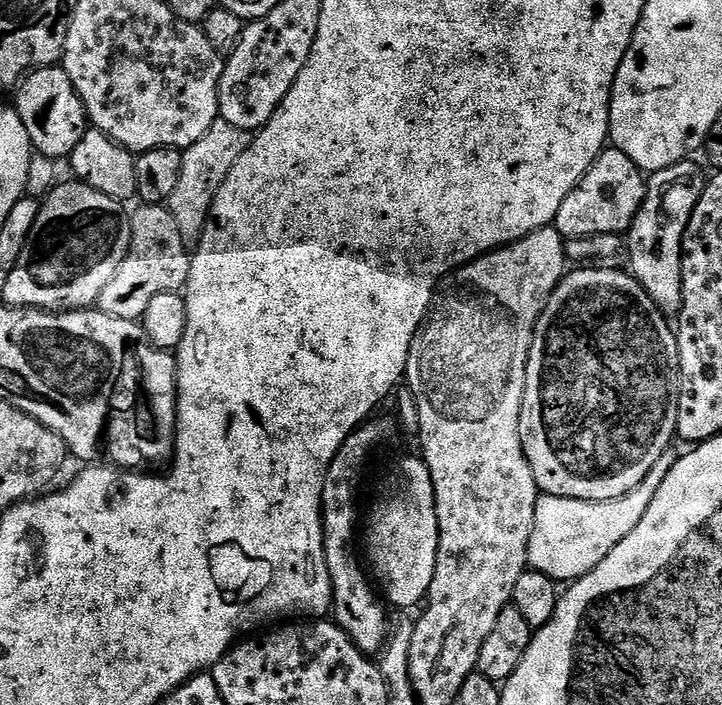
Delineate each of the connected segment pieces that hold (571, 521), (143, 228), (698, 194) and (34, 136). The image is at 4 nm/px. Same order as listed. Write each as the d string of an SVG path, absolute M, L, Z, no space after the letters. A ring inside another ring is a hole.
M673 442L669 448L654 462L650 474L634 486L622 498L613 500L575 500L561 496L541 495L536 501L534 510L534 530L530 534L528 543L528 562L531 571L546 574L557 582L571 582L580 580L587 572L594 570L638 522L642 522L642 514L650 510L650 502L654 502L654 494L658 494L658 486L666 482L666 474L674 470L680 461L682 448L679 443Z
M140 204L136 213L131 213L128 225L132 231L132 241L126 258L114 278L106 282L98 301L99 311L110 314L110 318L143 321L146 306L158 298L158 294L180 292L188 282L192 258L190 250L178 234L178 226L172 213L162 204Z
M691 159L681 160L647 177L648 193L626 233L626 256L632 259L631 275L669 318L679 317L682 306L682 242L690 218L704 193L706 175ZM628 239L628 240L627 240Z
M63 67L38 68L29 72L14 95L16 113L22 118L22 126L26 126L26 134L30 134L33 149L57 162L63 161L63 156L64 159L71 157L74 146L78 146L90 130L90 121L82 98L74 90Z

